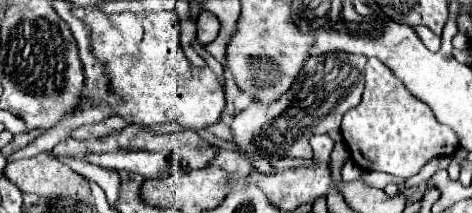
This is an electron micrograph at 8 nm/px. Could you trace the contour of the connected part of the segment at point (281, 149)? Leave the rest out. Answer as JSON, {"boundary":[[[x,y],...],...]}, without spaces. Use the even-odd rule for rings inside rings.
{"boundary":[[[328,53],[320,57],[312,57],[306,61],[298,81],[294,81],[292,89],[282,95],[274,105],[258,105],[250,103],[248,109],[238,113],[232,123],[232,141],[236,149],[216,147],[216,157],[208,167],[220,167],[228,173],[228,181],[240,181],[254,173],[254,161],[248,155],[256,155],[260,159],[270,157],[302,157],[312,159],[312,147],[308,143],[312,133],[328,133],[340,127],[340,121],[346,111],[354,109],[362,97],[362,69],[366,57],[364,55],[346,55],[346,53]]]}

